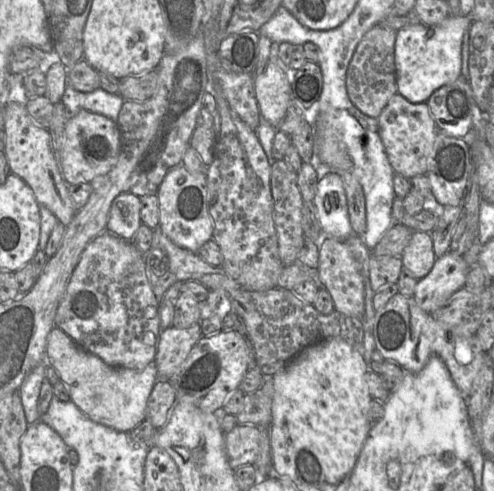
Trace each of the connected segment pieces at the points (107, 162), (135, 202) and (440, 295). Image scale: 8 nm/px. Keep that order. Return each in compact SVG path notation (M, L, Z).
M81 110L65 124L60 154L60 171L68 185L89 182L109 172L121 150L121 137L116 121L97 113Z
M121 193L112 201L107 230L125 240L132 240L139 226L141 202L132 193Z
M446 252L436 258L431 271L417 281L412 297L423 311L432 314L465 286L469 268L463 256Z

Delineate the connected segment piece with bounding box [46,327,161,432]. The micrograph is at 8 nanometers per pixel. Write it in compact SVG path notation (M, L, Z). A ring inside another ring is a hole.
M58 327L47 337L46 359L67 385L72 402L92 421L120 432L129 432L147 416L147 402L158 375L154 360L143 369L114 367L77 345Z

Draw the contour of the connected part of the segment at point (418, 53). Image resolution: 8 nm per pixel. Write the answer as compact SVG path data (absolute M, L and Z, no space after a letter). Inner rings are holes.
M448 16L434 26L420 23L398 30L395 42L397 93L411 103L427 103L435 90L459 79L463 36L473 21L466 16Z

